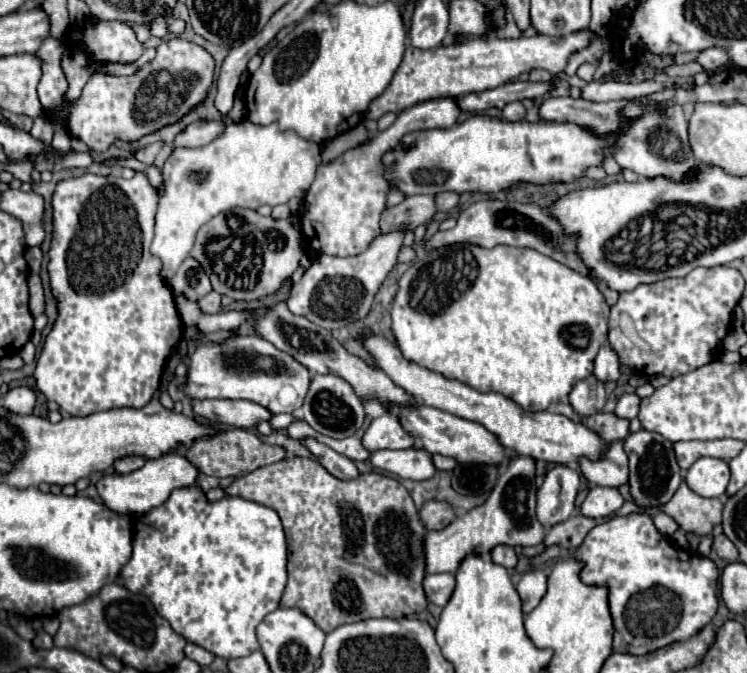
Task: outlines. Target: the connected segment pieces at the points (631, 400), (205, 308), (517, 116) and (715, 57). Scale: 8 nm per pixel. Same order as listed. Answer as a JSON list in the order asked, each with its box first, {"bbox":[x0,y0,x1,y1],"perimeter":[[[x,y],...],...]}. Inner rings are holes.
[{"bbox":[614,394,640,420],"perimeter":[[[624,394],[620,400],[618,400],[618,404],[616,404],[616,408],[614,408],[614,414],[616,416],[620,416],[620,418],[628,418],[628,420],[632,420],[632,418],[636,418],[638,416],[638,410],[640,410],[640,396],[638,394]]]},{"bbox":[198,290,220,314],"perimeter":[[[212,290],[208,296],[200,298],[200,300],[198,300],[198,304],[200,304],[202,312],[208,312],[208,314],[216,314],[216,312],[220,312],[220,294]]]},{"bbox":[502,100,524,122],"perimeter":[[[516,100],[516,102],[510,102],[504,110],[502,110],[502,114],[504,114],[504,120],[510,120],[510,122],[514,122],[514,120],[522,120],[524,118],[524,106]]]},{"bbox":[696,48,728,72],"perimeter":[[[708,48],[708,50],[700,52],[696,62],[700,62],[700,66],[706,72],[714,72],[714,70],[722,68],[724,64],[728,64],[728,56],[726,56],[726,52],[722,48]]]}]

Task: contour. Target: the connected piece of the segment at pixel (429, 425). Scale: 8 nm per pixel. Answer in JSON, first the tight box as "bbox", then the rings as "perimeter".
{"bbox":[390,406,510,466],"perimeter":[[[390,406],[394,414],[398,414],[402,426],[418,438],[418,442],[430,452],[430,454],[442,454],[458,460],[460,464],[492,464],[492,466],[508,466],[510,456],[506,454],[506,448],[500,444],[498,436],[492,436],[486,428],[480,428],[480,424],[472,424],[470,420],[460,420],[458,416],[452,416],[444,410],[432,408],[432,406],[414,406],[414,408],[396,408]]]}

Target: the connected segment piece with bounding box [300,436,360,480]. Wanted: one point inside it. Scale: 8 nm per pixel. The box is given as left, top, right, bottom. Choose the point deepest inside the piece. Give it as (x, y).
(337, 465)

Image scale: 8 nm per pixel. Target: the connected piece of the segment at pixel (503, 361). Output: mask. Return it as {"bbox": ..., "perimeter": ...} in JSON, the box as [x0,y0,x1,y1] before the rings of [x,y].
{"bbox":[392,244,610,412],"perimeter":[[[450,244],[450,246],[430,250],[422,260],[414,262],[398,280],[398,292],[396,292],[394,304],[392,304],[392,332],[394,332],[398,348],[406,360],[416,362],[422,368],[428,368],[430,372],[448,376],[448,380],[460,380],[462,384],[468,384],[468,386],[476,388],[478,392],[502,394],[502,396],[514,400],[516,404],[520,404],[524,410],[538,412],[538,410],[546,410],[546,406],[550,402],[556,402],[556,400],[568,396],[578,380],[584,380],[586,376],[592,374],[598,348],[606,342],[606,336],[608,336],[608,316],[610,316],[610,308],[604,302],[604,296],[600,294],[598,286],[592,284],[592,280],[588,280],[586,276],[580,276],[578,272],[572,272],[568,266],[564,266],[532,248],[496,246],[492,250],[486,250],[486,248],[474,246],[474,244]]]}

